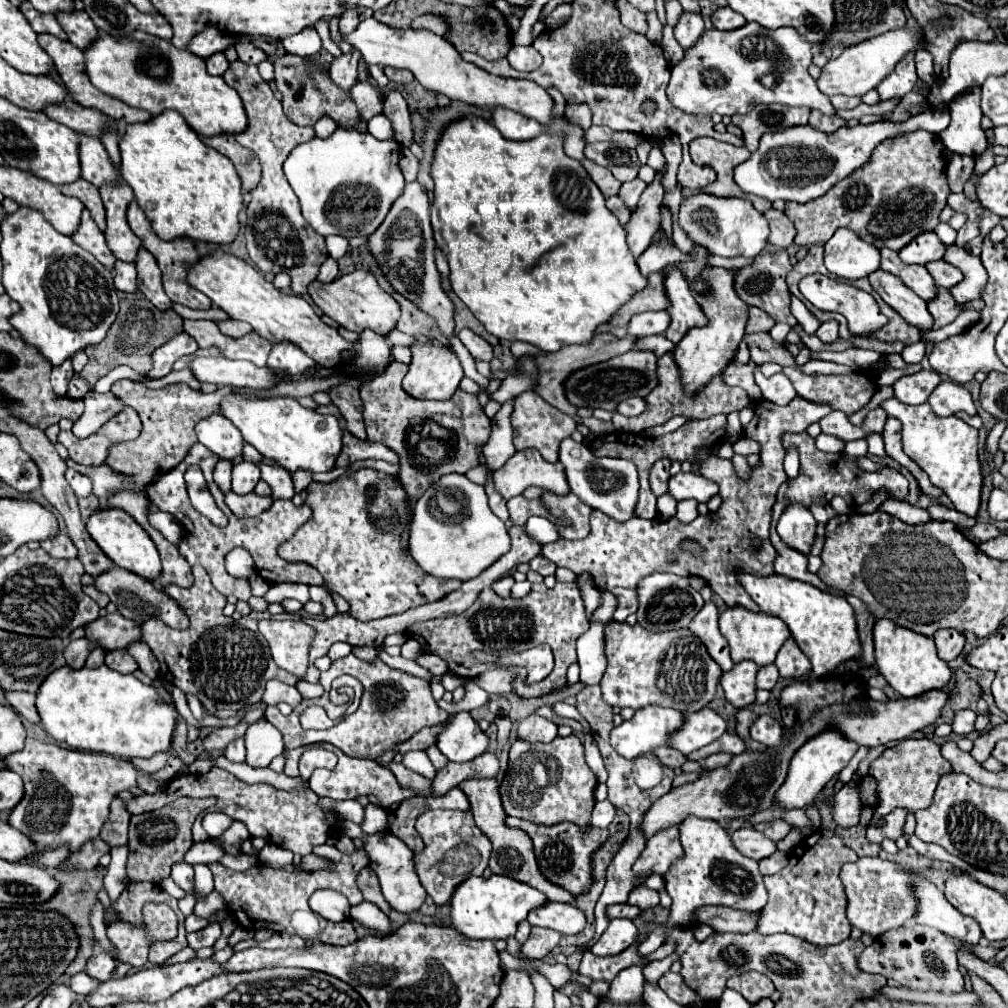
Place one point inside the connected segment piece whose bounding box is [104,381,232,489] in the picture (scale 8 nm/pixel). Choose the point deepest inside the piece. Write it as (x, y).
(169, 415)

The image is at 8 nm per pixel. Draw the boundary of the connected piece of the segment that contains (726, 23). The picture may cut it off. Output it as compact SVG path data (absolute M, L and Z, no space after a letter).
M720 7L720 9L714 11L714 15L712 15L712 23L714 23L714 27L720 29L720 31L732 31L732 29L738 29L738 27L746 25L746 19L744 19L740 13L732 11L730 7Z

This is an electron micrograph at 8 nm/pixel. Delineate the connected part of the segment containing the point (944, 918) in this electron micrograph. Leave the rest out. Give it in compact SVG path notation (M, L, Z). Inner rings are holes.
M914 875L914 895L918 897L918 913L902 927L934 927L946 933L948 937L954 937L962 945L978 945L982 937L980 925L974 919L962 915L958 909L954 909L944 897L944 893L924 875Z

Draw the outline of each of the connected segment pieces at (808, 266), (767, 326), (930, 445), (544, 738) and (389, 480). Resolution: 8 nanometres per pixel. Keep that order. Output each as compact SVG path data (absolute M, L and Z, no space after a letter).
M822 245L810 247L810 249L808 249L808 255L806 255L802 261L798 261L798 263L792 267L792 271L786 275L788 289L790 289L790 293L792 293L794 297L800 295L800 291L798 291L798 287L796 287L798 281L800 281L802 277L810 275L810 273L820 273L832 278L832 274L824 265L824 247Z
M750 307L750 311L748 311L748 331L750 333L754 333L754 331L770 331L772 327L774 327L774 321L766 311Z
M892 397L884 401L882 407L890 417L896 417L902 421L904 453L928 473L930 481L936 487L944 489L944 493L954 503L956 511L976 517L980 509L980 493L984 485L982 467L978 459L978 431L954 415L938 417L928 403L906 405L906 403L900 403L896 397Z
M530 715L520 721L516 729L516 737L528 743L550 743L552 739L558 737L558 727L548 719Z
M358 469L338 477L332 483L310 483L306 505L312 509L310 521L306 521L306 525L302 525L294 537L290 537L290 541L284 541L278 547L278 555L282 559L284 555L298 555L302 563L318 569L326 585L352 605L352 613L358 617L358 621L372 621L404 613L406 609L438 601L462 585L458 579L440 579L428 575L418 563L412 561L410 551L402 547L402 529L410 525L410 503L402 483L394 475L374 469Z

